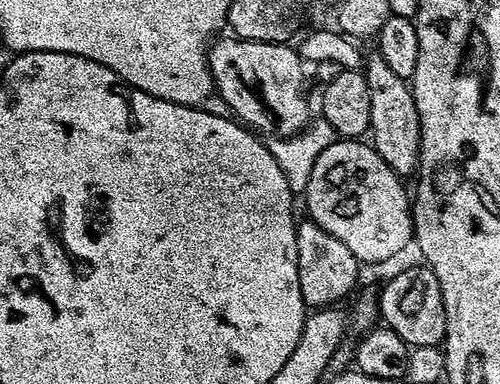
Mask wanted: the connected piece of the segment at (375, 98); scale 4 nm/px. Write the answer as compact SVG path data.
M379 53L369 54L362 70L370 85L370 145L396 175L408 177L420 161L420 118L409 80L398 77Z

